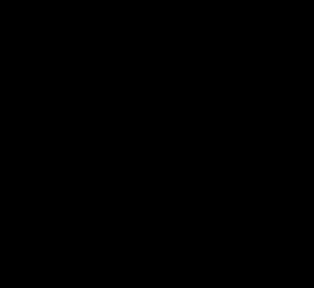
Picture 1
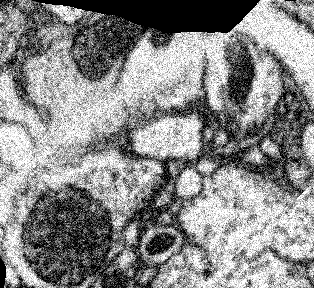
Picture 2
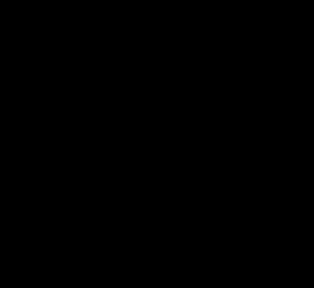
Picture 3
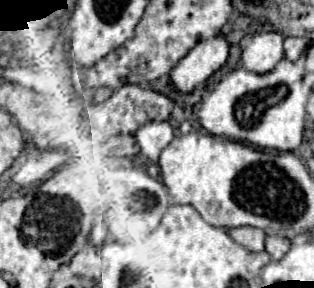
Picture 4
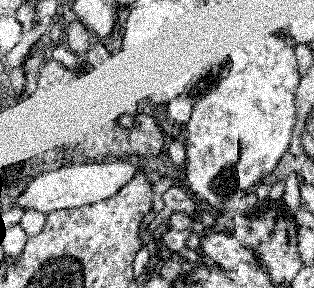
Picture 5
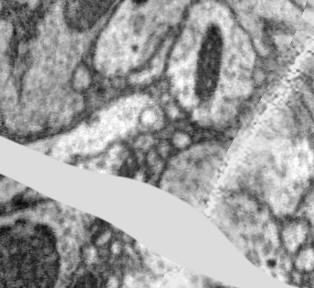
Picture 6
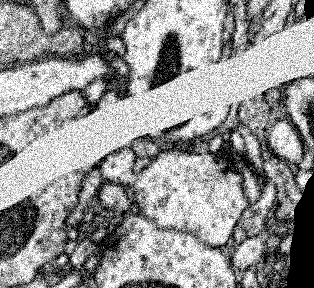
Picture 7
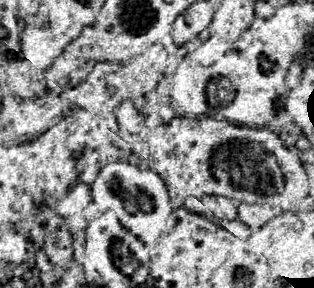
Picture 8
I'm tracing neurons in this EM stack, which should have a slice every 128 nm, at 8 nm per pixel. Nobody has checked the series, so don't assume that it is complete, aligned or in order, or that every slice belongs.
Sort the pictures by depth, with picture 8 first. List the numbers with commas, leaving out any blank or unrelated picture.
8, 4, 2, 6, 7, 5

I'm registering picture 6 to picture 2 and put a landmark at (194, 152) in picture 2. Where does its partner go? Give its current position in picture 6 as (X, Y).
(166, 122)

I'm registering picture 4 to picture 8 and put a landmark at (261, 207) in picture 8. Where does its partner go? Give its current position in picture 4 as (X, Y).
(285, 232)

